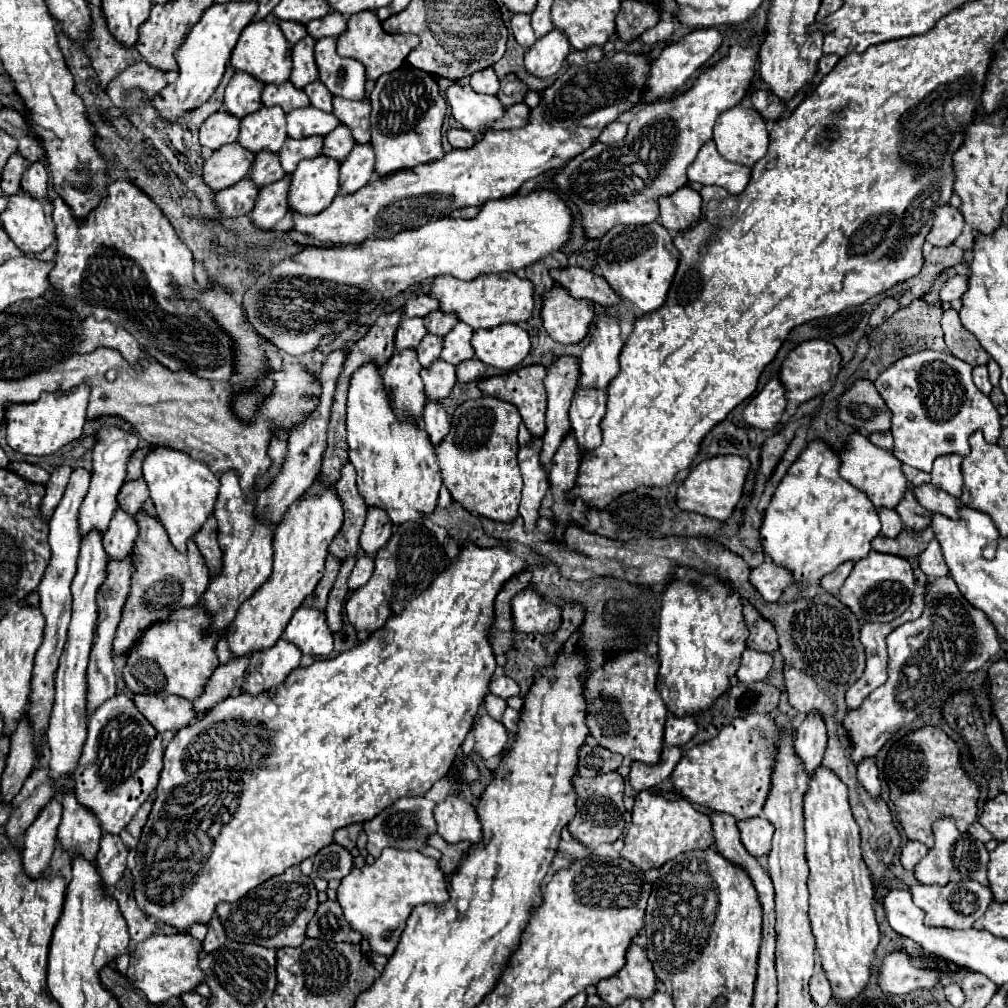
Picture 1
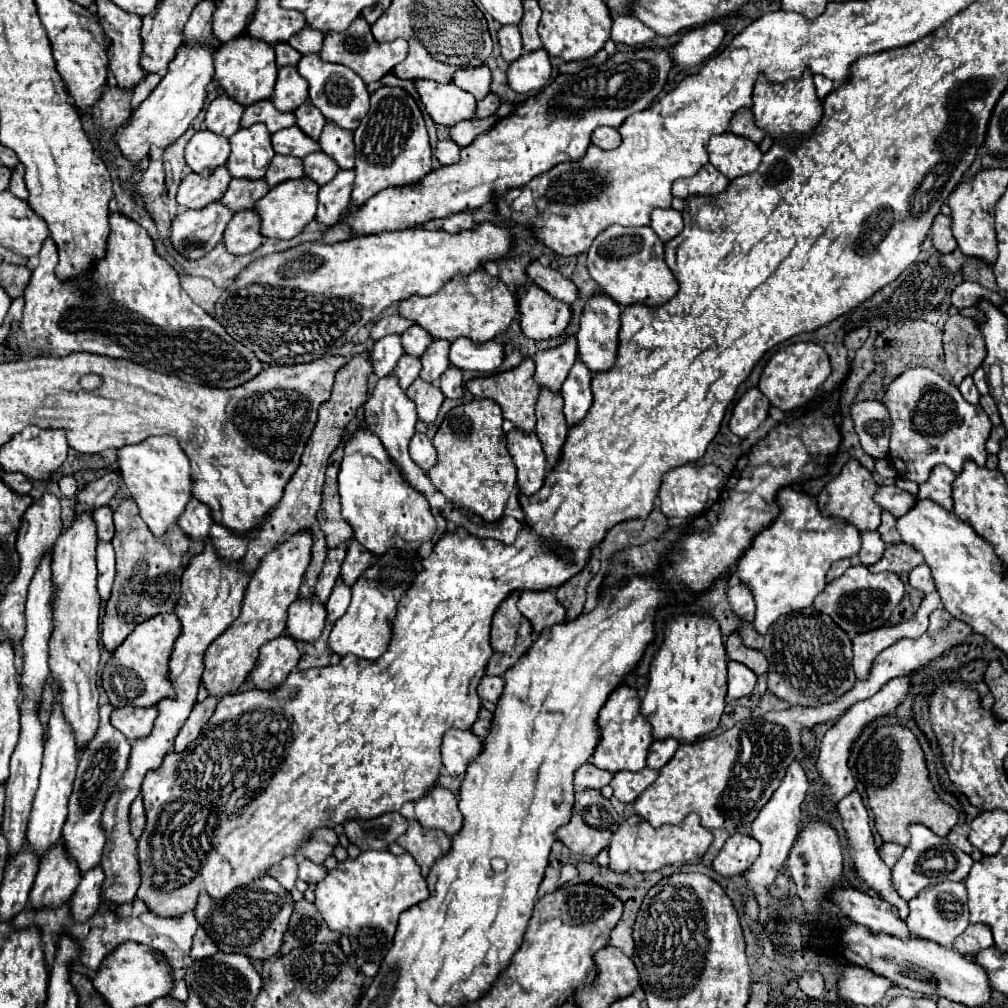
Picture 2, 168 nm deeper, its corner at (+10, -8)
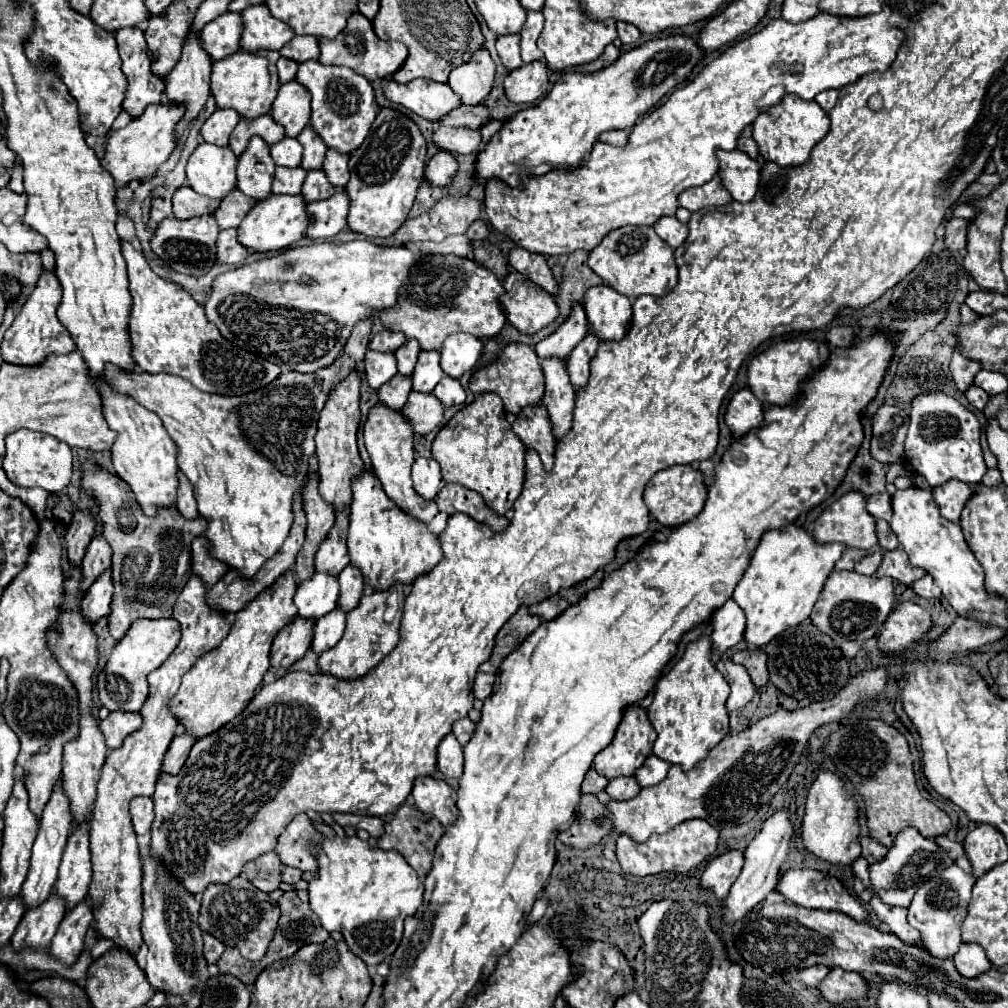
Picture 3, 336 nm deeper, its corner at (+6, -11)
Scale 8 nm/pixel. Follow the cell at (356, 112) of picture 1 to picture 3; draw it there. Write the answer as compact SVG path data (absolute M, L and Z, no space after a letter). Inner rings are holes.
M328 151L326 159L324 159L324 173L336 189L342 189L350 179L348 155L342 155L338 151Z

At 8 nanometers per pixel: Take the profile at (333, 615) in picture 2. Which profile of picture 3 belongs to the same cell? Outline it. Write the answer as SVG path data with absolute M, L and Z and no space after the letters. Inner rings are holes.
M334 609L330 611L330 615L320 617L314 627L314 641L310 651L314 651L316 655L322 655L330 647L334 647L340 641L344 627L346 627L346 613L340 609Z

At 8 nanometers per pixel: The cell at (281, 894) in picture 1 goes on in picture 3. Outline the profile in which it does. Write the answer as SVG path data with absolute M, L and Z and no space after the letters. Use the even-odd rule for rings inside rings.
M244 875L234 877L226 885L206 887L206 891L202 893L202 907L200 907L200 919L198 919L202 931L206 931L204 933L206 961L210 965L214 965L220 959L220 955L224 953L224 949L226 949L224 945L238 947L238 951L242 953L244 959L250 959L250 961L262 959L274 937L278 917L280 917L280 911L278 911L276 903L272 903L266 893L260 893Z

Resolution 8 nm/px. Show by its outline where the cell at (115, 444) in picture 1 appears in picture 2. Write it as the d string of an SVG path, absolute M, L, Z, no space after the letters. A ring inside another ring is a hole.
M82 512L76 514L72 524L58 536L52 556L52 572L58 594L54 600L54 632L50 638L50 678L58 680L62 688L62 708L66 712L66 720L74 728L78 748L84 748L98 728L96 670L100 660L100 596L96 590L96 544L98 536L92 512Z

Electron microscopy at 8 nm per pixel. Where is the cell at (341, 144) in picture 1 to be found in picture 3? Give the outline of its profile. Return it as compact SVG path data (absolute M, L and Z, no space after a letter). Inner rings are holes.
M308 171L306 181L302 185L302 197L306 197L308 203L328 199L334 193L336 193L336 189L330 185L324 171Z

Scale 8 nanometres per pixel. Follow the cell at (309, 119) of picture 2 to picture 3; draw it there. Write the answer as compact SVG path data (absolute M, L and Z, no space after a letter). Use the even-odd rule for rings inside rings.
M306 127L306 129L298 135L298 141L300 141L300 145L304 147L300 167L306 169L306 171L322 169L324 155L326 155L326 145L322 143L322 139L318 139L318 135L314 133L314 129L312 129L312 127Z

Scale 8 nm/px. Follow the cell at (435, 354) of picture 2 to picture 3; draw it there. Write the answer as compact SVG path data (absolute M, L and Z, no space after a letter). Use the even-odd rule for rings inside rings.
M422 351L412 373L412 391L432 393L442 377L444 371L438 363L438 351Z

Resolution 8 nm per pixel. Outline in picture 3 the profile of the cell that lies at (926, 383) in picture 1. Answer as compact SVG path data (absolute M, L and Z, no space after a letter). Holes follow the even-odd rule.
M924 393L912 401L906 437L906 463L924 475L932 487L950 479L978 485L988 471L980 447L980 423L976 415L944 393Z

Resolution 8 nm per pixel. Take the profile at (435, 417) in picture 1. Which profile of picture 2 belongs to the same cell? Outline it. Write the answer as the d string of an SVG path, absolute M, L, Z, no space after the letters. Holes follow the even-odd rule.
M416 432L410 440L410 456L422 470L430 470L436 462L436 448L426 434Z

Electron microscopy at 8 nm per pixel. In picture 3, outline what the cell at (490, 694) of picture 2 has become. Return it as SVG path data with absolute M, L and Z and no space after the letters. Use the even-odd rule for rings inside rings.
M478 673L476 679L474 679L474 697L484 701L490 695L492 685L494 685L494 675L490 675L490 673Z

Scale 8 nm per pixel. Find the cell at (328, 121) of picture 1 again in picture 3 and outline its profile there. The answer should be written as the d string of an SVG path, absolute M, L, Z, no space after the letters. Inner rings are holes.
M284 137L282 141L278 141L270 147L270 155L276 165L298 167L302 161L302 145L298 143L298 139Z

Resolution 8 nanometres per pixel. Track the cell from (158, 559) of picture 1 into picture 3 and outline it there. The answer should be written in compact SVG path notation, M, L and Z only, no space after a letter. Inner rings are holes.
M94 461L82 463L82 491L96 499L102 519L102 537L112 547L114 595L112 613L108 615L108 627L110 635L120 641L130 621L146 617L146 611L160 611L160 617L172 615L178 593L190 577L188 543L192 543L192 539L202 529L206 529L206 521L200 527L198 521L182 519L176 505L166 507L166 511L158 511L154 519L146 519L138 503L134 503L134 493L130 491L130 487Z

